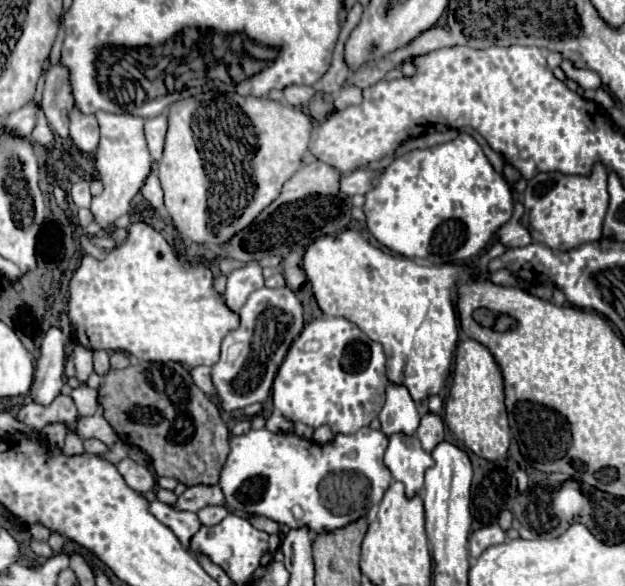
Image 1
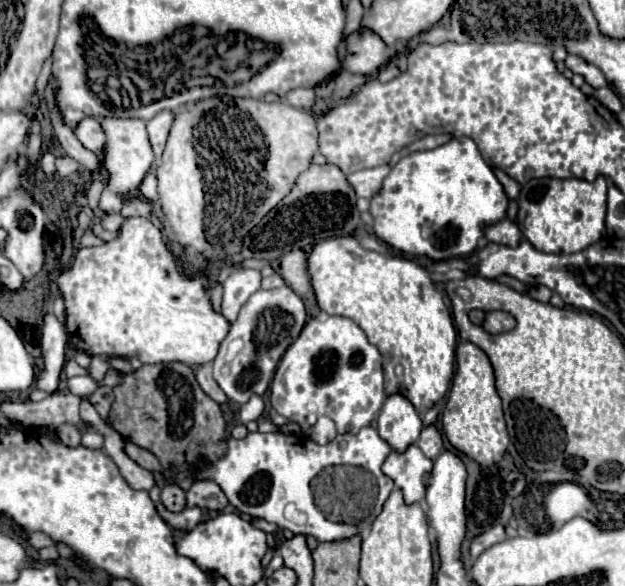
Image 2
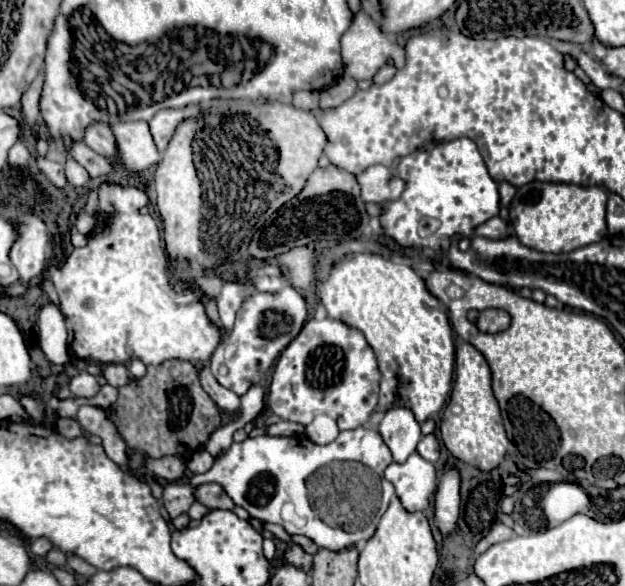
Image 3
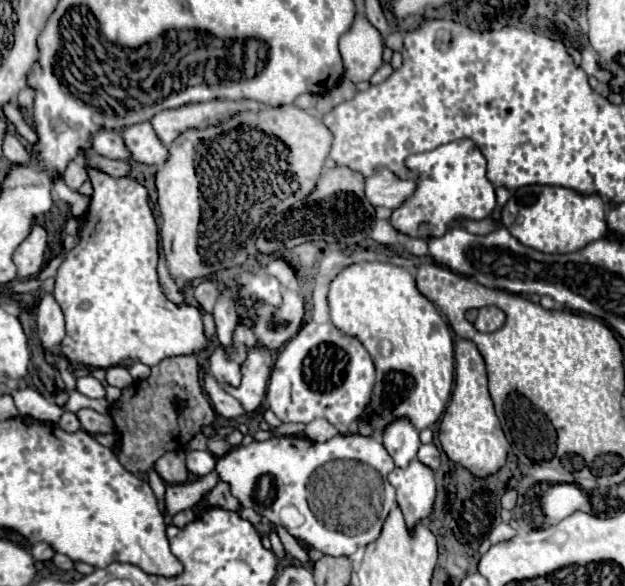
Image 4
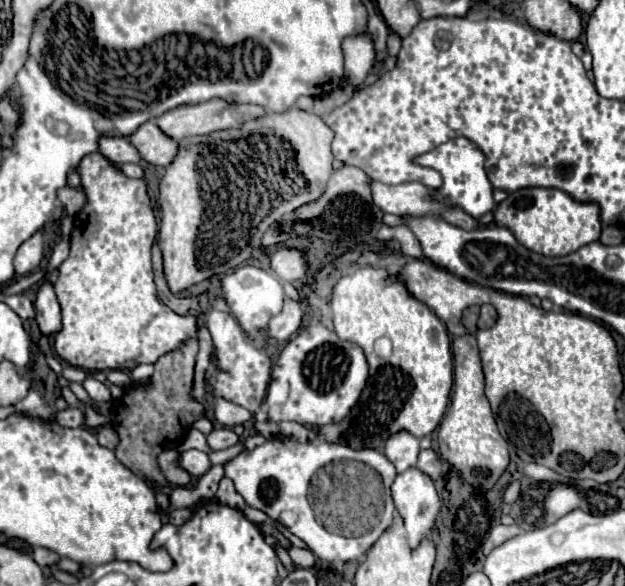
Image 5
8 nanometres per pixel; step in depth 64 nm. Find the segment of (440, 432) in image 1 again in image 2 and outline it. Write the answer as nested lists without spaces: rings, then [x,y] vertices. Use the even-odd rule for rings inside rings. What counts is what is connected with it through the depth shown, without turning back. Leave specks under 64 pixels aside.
[[[430,424],[430,426],[424,426],[424,428],[422,428],[420,438],[418,438],[418,446],[420,446],[420,450],[422,450],[430,460],[434,460],[434,458],[440,454],[440,450],[444,448],[444,444],[442,444],[442,434],[440,434],[440,430],[436,428],[436,424]]]

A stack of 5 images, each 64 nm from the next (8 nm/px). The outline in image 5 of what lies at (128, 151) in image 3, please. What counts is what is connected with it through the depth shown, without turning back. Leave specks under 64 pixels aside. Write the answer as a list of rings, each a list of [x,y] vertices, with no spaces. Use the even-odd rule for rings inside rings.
[[[152,120],[144,122],[136,132],[132,132],[128,140],[140,152],[142,160],[154,166],[168,166],[178,150],[178,144],[162,134],[162,130]]]

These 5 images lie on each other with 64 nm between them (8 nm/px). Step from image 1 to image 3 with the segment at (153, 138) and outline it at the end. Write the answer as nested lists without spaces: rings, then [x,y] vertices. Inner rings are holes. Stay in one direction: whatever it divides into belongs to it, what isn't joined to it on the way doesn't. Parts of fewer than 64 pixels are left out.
[[[186,106],[182,110],[160,110],[150,122],[150,132],[152,132],[152,138],[158,146],[158,152],[164,152],[164,148],[168,146],[172,134],[174,134],[174,128],[184,120],[184,118],[196,118],[200,114],[200,108],[198,106]]]

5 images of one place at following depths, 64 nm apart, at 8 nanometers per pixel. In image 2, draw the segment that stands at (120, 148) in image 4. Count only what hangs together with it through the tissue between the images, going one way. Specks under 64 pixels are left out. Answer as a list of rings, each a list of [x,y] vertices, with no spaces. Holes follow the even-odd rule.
[[[84,118],[84,120],[80,120],[80,124],[74,126],[74,134],[76,134],[76,138],[80,140],[80,144],[84,148],[88,148],[88,150],[92,150],[96,154],[102,152],[106,136],[104,136],[102,126],[100,126],[100,122],[96,118]]]

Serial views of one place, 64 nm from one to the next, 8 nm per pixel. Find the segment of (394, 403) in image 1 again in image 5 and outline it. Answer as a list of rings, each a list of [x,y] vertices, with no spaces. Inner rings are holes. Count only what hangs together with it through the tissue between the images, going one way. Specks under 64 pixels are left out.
[[[396,432],[396,436],[390,436],[384,446],[384,454],[396,466],[398,472],[404,472],[406,468],[414,466],[418,452],[420,442],[410,432]]]

